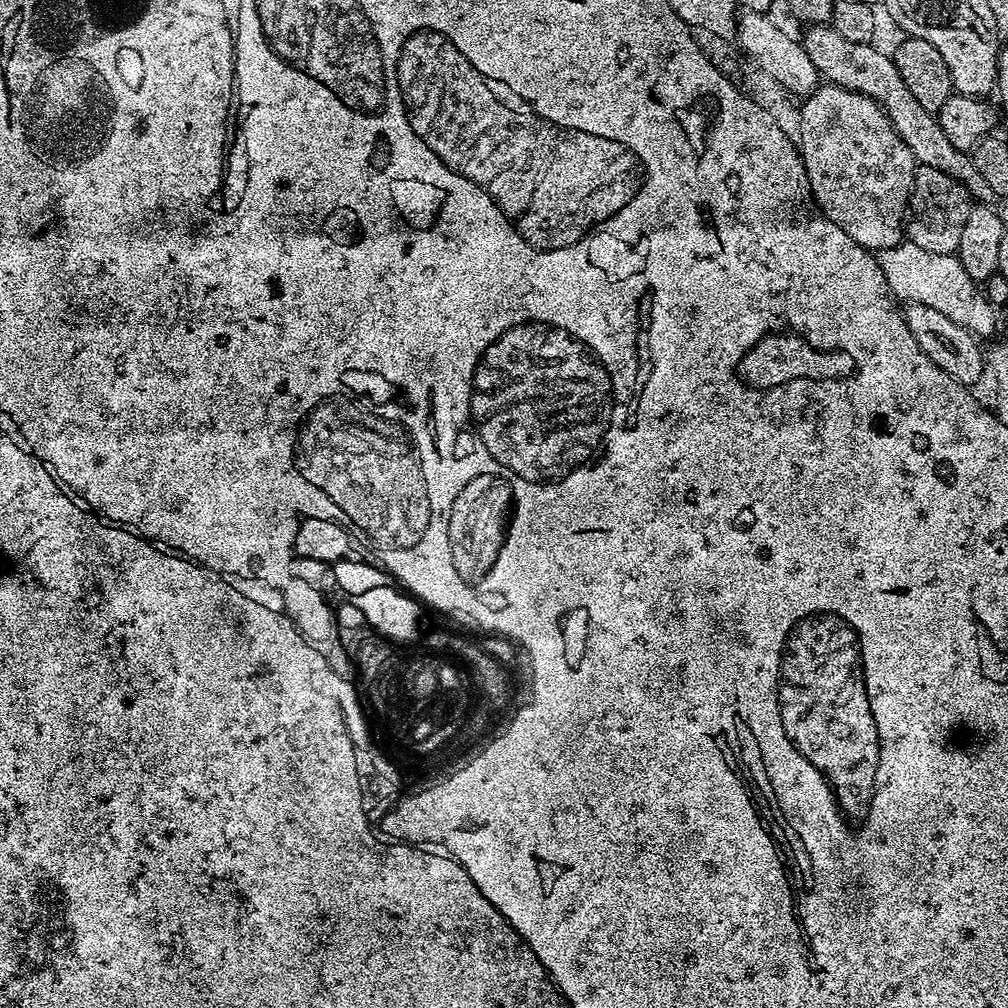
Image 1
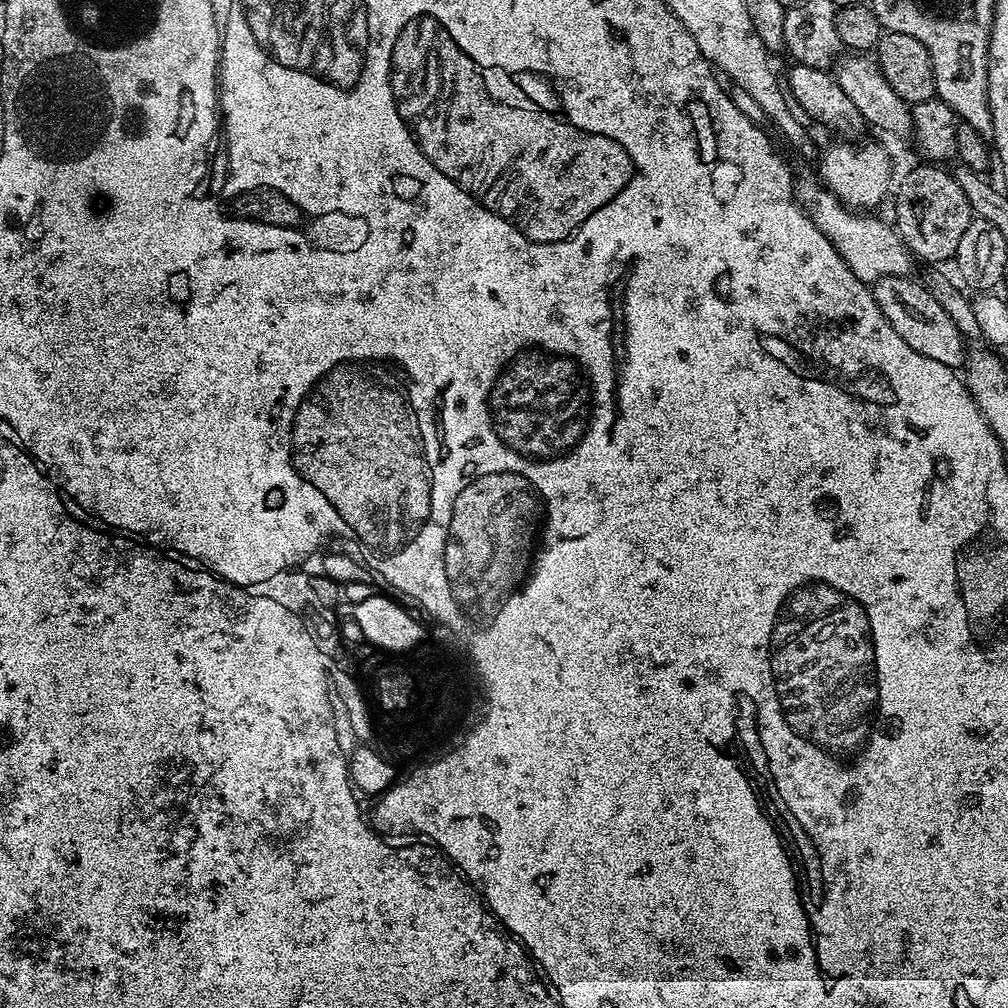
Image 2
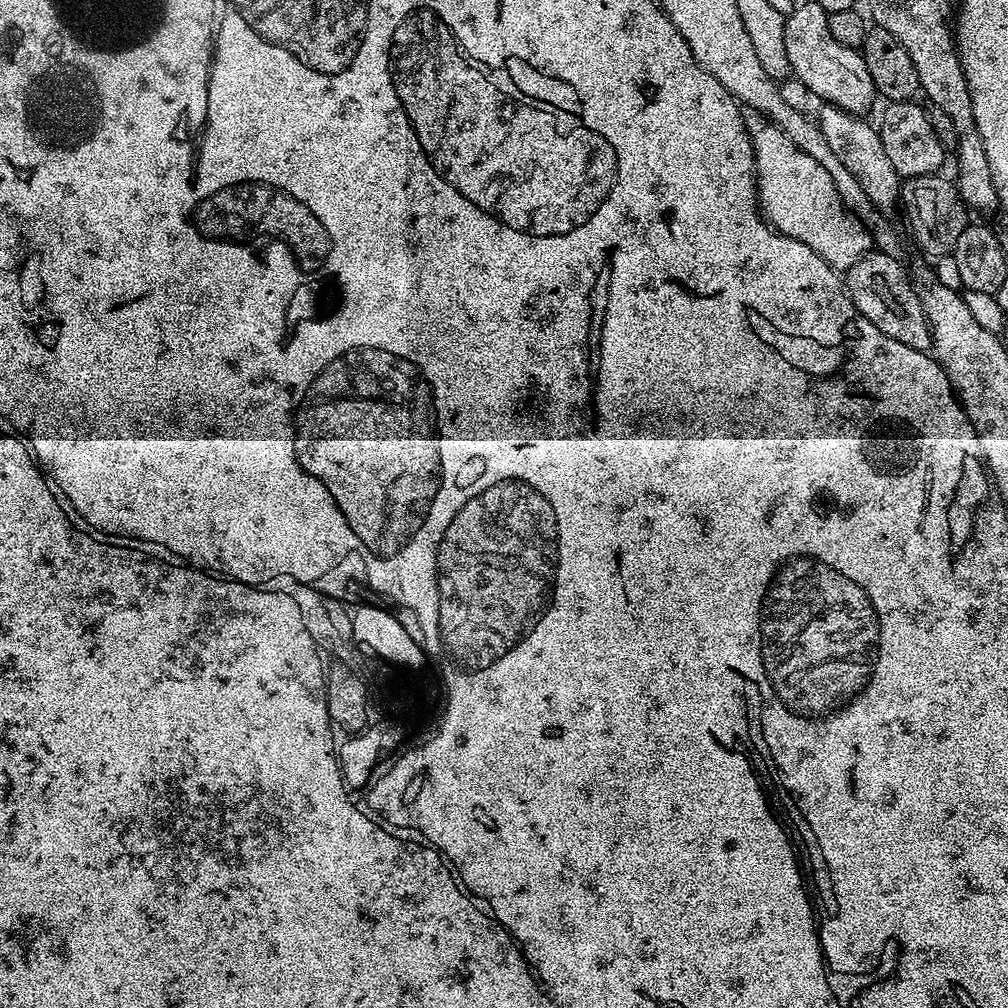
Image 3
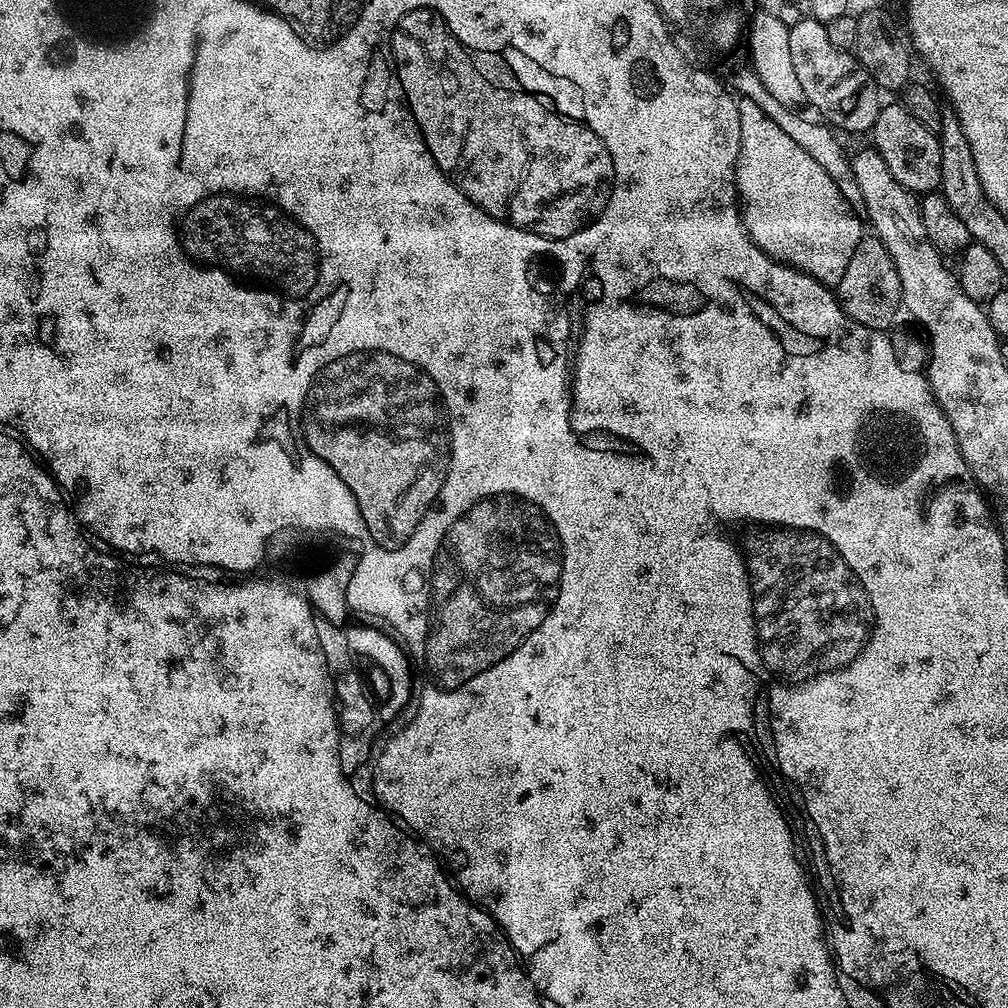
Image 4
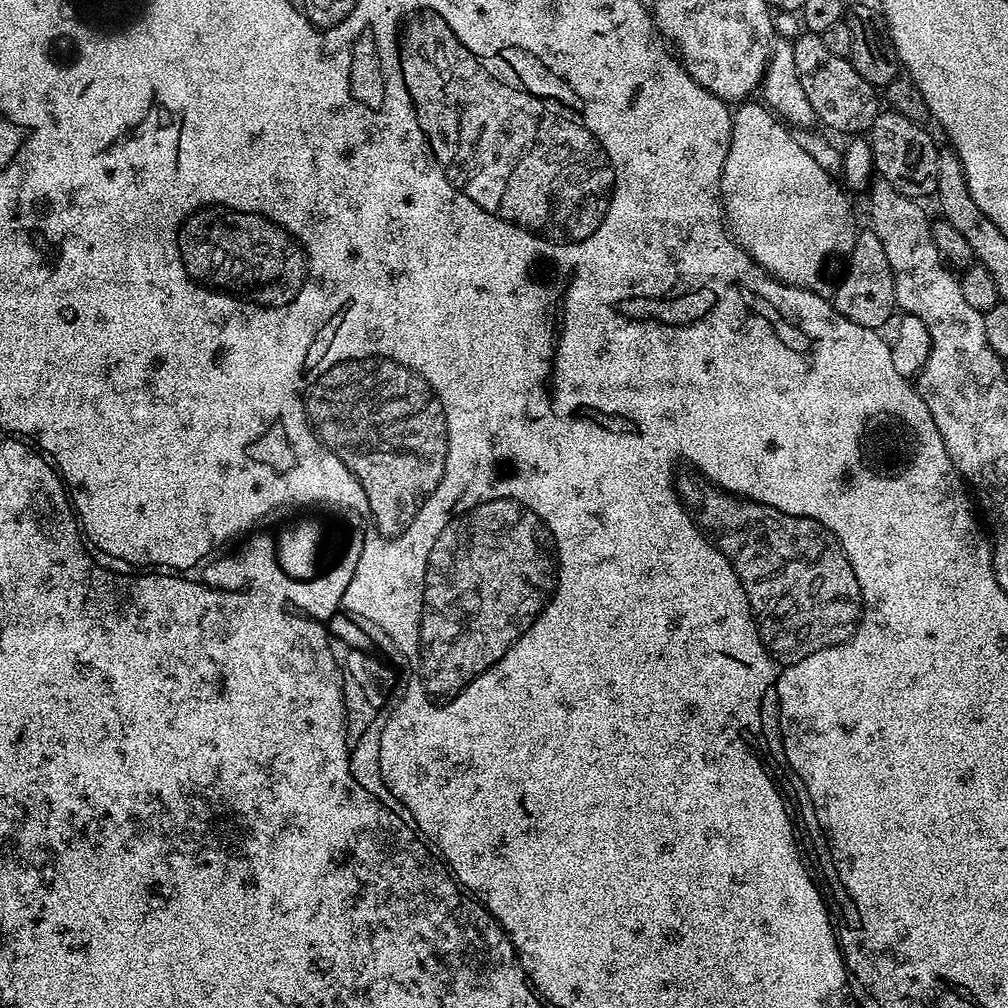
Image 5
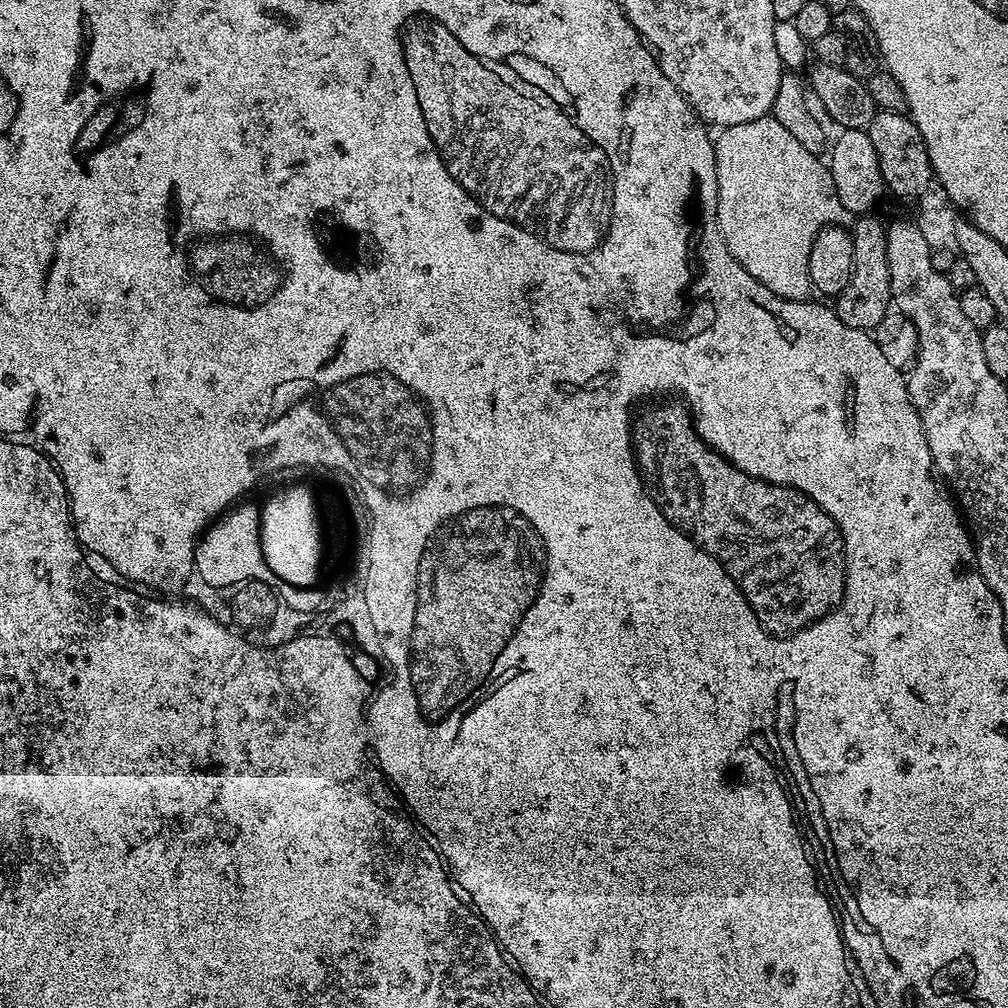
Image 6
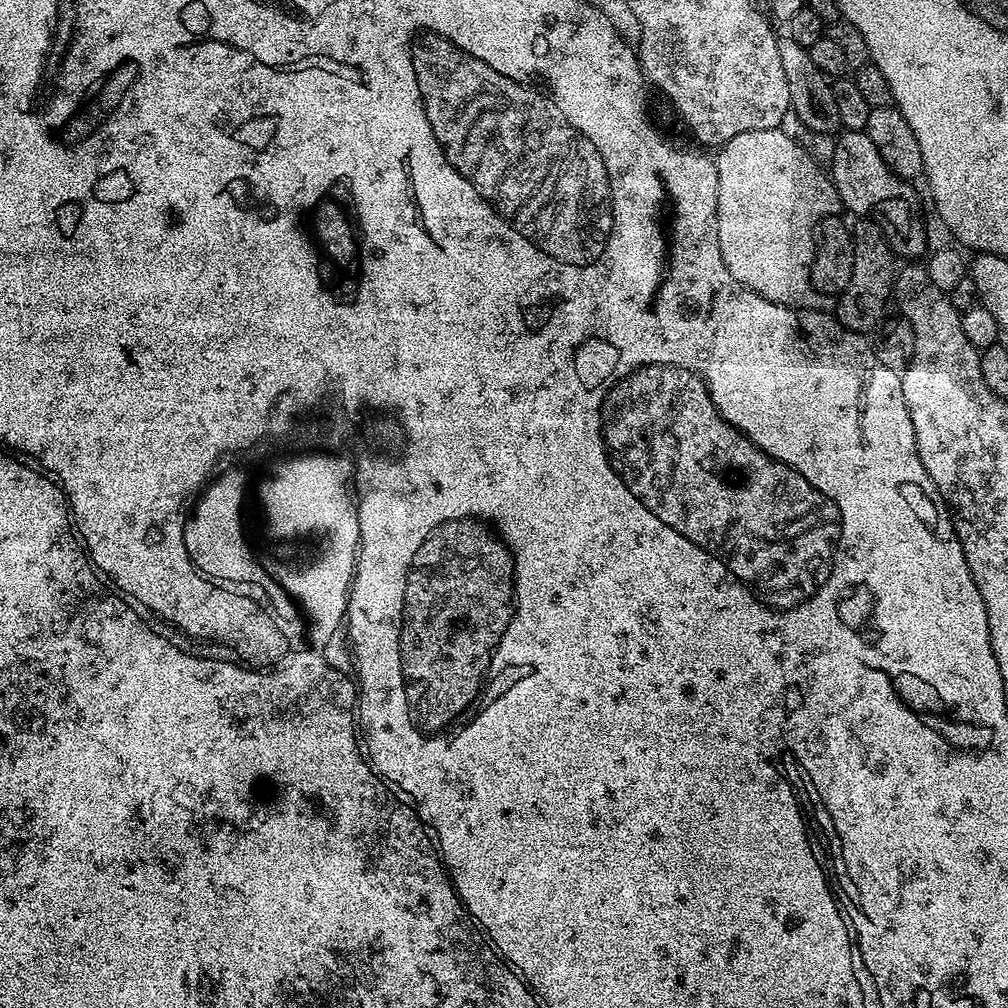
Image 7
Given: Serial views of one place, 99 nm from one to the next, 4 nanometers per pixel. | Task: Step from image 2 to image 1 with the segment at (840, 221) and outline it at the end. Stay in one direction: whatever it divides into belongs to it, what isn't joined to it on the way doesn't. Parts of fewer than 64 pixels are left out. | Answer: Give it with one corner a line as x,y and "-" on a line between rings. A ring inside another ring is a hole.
901,242
893,248
879,249
878,259
888,290
897,301
931,306
977,338
985,338
995,330
997,309
984,295
981,285
966,274
959,255
930,254
922,246

